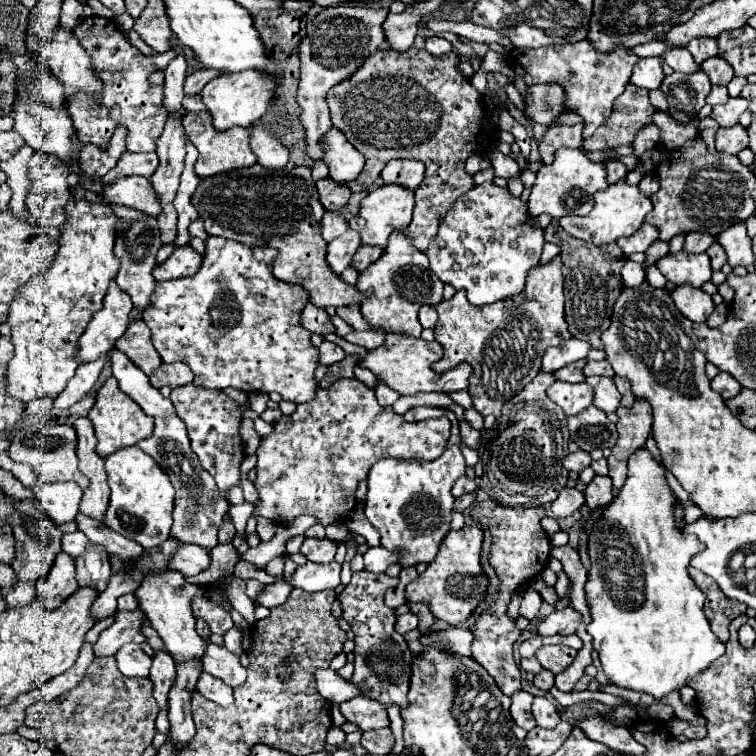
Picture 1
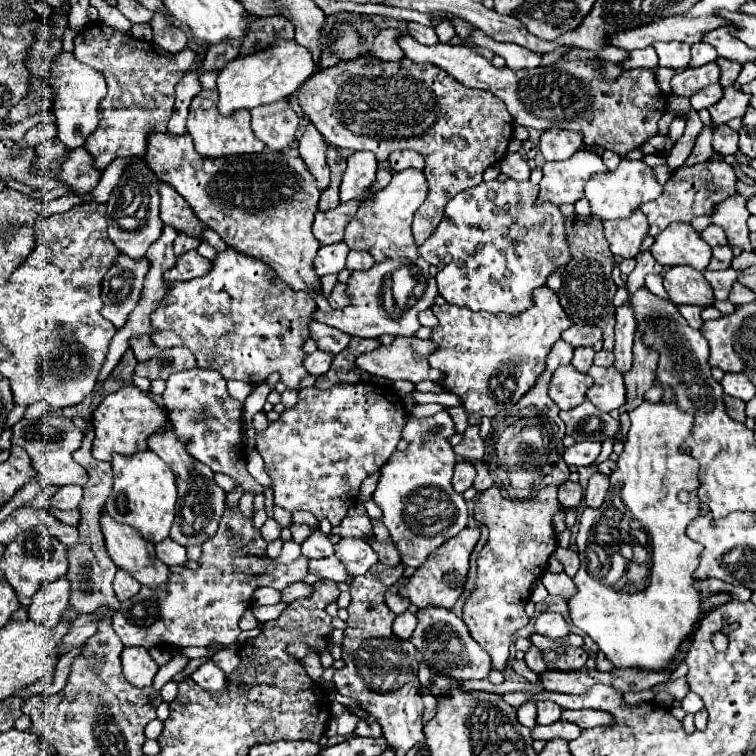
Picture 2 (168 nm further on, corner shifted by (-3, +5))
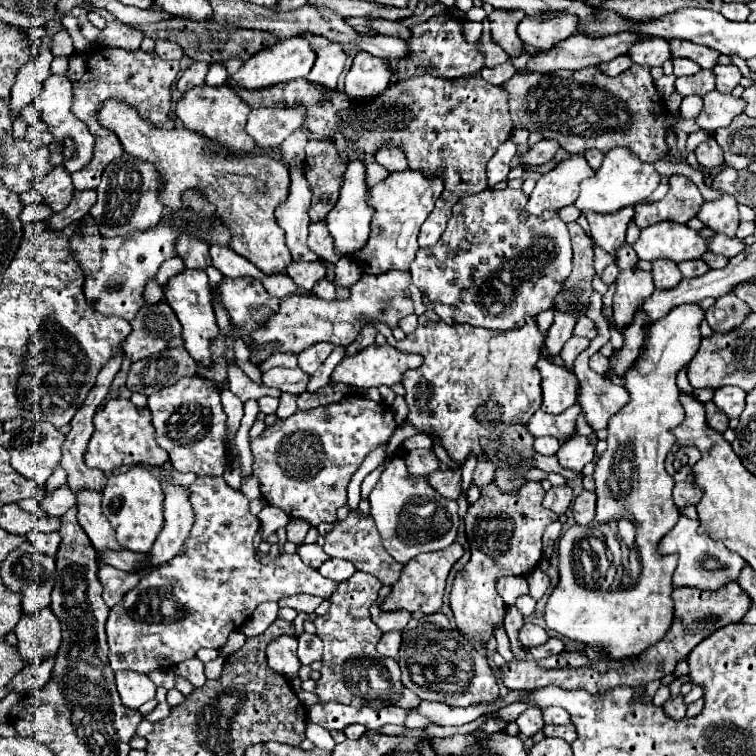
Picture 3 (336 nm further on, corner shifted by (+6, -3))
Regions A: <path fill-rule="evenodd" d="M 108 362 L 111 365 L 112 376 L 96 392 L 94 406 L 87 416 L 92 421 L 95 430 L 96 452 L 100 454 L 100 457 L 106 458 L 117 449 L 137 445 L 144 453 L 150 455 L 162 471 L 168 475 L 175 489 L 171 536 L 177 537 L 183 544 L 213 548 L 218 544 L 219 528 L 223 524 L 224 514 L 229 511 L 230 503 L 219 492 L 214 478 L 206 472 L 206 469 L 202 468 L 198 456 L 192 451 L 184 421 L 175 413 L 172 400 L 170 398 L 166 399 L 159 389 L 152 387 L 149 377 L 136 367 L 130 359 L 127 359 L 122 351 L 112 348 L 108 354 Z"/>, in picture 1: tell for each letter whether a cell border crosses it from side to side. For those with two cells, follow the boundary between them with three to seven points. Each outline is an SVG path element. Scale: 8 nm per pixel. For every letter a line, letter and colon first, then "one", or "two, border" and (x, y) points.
A: two, border (113, 375), (117, 385), (153, 419), (154, 426), (151, 434), (136, 444)

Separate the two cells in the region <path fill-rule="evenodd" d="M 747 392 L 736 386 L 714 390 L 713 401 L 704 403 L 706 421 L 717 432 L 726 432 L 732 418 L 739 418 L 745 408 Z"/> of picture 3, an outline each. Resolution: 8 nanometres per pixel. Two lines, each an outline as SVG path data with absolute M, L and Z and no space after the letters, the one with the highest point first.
M736 386L718 388L714 390L713 403L720 408L728 418L739 418L745 408L747 392Z
M708 401L704 403L706 421L709 427L714 428L717 432L726 432L729 429L729 422L731 418L724 415L720 408L716 407L713 401Z

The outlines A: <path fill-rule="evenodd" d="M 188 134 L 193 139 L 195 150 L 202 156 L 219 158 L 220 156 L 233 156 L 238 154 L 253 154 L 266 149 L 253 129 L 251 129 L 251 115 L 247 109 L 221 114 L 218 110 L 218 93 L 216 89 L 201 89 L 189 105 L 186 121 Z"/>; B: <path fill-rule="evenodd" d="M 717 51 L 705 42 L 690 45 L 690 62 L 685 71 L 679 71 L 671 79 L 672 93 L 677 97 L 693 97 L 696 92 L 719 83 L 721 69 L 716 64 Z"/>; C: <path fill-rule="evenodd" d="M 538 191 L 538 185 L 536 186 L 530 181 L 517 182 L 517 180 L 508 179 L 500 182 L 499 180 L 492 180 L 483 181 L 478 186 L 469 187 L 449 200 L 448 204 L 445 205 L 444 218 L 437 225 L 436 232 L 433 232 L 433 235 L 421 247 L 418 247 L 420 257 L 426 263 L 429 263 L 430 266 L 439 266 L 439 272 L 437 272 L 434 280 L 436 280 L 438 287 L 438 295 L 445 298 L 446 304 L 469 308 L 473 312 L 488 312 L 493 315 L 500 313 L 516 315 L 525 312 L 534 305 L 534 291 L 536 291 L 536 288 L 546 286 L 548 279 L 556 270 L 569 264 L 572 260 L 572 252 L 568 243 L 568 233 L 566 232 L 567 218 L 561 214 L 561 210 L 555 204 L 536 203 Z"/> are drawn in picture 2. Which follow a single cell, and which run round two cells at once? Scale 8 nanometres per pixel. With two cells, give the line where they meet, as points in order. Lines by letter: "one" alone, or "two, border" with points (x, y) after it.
A: one
B: two, border (715, 62), (711, 61), (700, 66), (688, 67)
C: one

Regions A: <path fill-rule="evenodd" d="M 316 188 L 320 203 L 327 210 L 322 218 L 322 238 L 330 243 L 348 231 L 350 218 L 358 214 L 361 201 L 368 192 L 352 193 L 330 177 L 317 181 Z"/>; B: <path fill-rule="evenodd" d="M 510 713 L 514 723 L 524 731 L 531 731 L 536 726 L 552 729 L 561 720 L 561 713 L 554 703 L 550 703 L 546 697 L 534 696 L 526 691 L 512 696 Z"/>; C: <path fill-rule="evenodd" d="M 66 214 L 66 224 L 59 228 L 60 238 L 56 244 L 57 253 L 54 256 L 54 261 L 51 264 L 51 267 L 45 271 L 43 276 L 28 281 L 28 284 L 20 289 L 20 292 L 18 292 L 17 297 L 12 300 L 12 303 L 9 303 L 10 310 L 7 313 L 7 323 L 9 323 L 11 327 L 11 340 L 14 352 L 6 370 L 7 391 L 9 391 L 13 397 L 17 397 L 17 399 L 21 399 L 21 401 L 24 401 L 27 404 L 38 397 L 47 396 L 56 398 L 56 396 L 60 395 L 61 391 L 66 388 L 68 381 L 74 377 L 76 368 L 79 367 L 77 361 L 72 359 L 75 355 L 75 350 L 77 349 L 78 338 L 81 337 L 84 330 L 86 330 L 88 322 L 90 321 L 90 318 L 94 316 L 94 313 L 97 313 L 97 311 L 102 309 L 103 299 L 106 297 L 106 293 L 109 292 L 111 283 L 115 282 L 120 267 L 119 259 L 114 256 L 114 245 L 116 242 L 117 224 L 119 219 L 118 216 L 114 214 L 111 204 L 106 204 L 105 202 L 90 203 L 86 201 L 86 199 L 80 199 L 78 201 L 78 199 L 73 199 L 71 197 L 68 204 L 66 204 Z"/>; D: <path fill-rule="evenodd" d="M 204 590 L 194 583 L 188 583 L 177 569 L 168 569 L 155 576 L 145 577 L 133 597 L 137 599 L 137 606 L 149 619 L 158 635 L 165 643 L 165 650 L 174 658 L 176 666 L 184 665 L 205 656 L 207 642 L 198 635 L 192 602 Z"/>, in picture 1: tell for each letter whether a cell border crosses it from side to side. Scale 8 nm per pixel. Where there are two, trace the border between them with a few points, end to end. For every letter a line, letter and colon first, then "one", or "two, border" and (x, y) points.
A: two, border (352, 193), (342, 208), (327, 210)
B: two, border (535, 696), (532, 699), (530, 709), (537, 725)
C: one
D: one

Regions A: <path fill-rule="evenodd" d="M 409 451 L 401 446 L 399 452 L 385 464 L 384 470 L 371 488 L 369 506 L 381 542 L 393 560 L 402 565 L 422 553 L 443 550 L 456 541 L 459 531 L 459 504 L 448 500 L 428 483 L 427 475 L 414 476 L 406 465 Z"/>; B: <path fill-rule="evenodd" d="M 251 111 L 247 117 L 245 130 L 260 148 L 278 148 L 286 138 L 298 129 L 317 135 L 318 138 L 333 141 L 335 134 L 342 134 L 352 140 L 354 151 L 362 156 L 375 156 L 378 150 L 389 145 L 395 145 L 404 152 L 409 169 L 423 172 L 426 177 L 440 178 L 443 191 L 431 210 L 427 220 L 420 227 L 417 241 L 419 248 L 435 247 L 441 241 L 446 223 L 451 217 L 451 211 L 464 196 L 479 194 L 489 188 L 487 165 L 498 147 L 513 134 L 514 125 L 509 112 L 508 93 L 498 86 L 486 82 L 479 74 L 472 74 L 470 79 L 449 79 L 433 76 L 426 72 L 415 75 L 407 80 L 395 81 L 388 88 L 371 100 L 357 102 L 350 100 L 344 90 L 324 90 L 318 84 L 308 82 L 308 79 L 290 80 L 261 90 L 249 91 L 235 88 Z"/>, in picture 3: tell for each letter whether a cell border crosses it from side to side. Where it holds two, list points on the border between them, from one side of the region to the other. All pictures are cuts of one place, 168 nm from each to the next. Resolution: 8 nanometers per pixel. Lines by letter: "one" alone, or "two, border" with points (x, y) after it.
A: one
B: two, border (251, 109), (265, 106), (273, 108), (299, 107), (303, 110), (301, 128)

